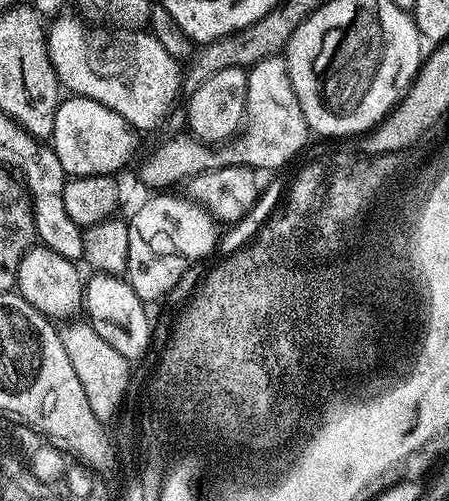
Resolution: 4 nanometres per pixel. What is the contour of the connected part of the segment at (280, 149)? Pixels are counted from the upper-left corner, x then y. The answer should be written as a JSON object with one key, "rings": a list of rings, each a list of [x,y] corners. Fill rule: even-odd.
{"rings":[[[278,53],[254,63],[247,71],[245,126],[234,140],[235,145],[224,153],[222,162],[227,165],[242,164],[250,169],[260,167],[263,171],[275,173],[306,145],[307,135],[309,128],[305,113],[301,113],[297,93],[293,93],[286,58]]]}

